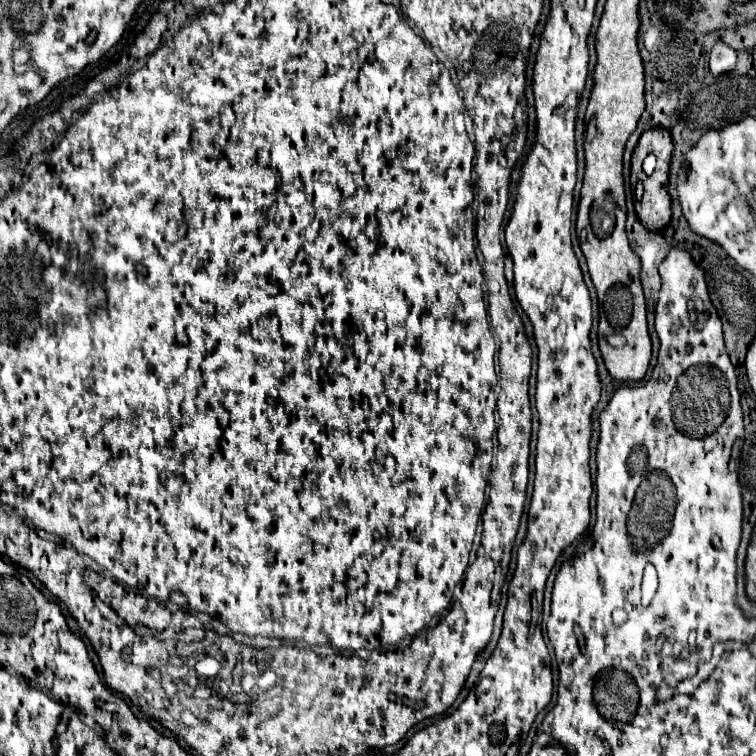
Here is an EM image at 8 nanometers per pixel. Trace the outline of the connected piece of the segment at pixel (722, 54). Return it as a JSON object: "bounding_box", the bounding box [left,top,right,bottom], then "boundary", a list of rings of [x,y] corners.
{"bounding_box":[710,42,736,76],"boundary":[[[718,42],[710,52],[710,72],[714,76],[720,76],[732,70],[734,64],[736,64],[736,52],[728,44]]]}

